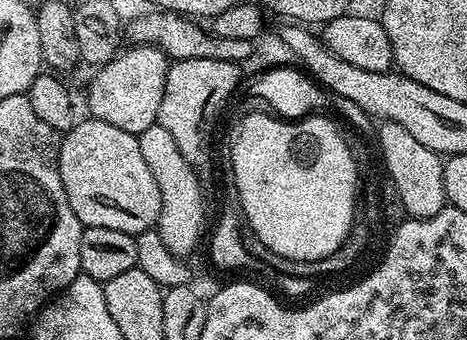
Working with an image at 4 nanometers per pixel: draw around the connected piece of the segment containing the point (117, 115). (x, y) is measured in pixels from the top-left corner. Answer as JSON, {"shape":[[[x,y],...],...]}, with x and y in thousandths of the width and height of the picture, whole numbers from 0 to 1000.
{"shape":[[[291,126],[281,138],[285,144],[251,153],[238,179],[203,206],[206,229],[188,250],[188,321],[203,353],[296,397],[313,385],[313,374],[336,365],[364,171],[340,132]]]}

